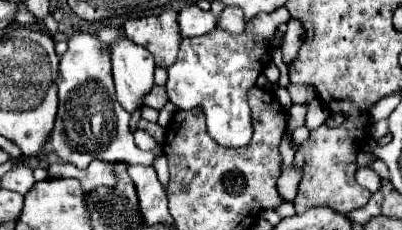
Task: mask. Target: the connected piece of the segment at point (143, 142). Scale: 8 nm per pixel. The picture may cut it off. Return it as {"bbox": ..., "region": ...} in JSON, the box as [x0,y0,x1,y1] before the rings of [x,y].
{"bbox":[135,131,157,151],"region":[[[135,131],[135,143],[137,143],[137,147],[141,147],[145,151],[155,149],[155,145],[157,145],[157,141],[151,135],[147,135],[145,131]]]}

